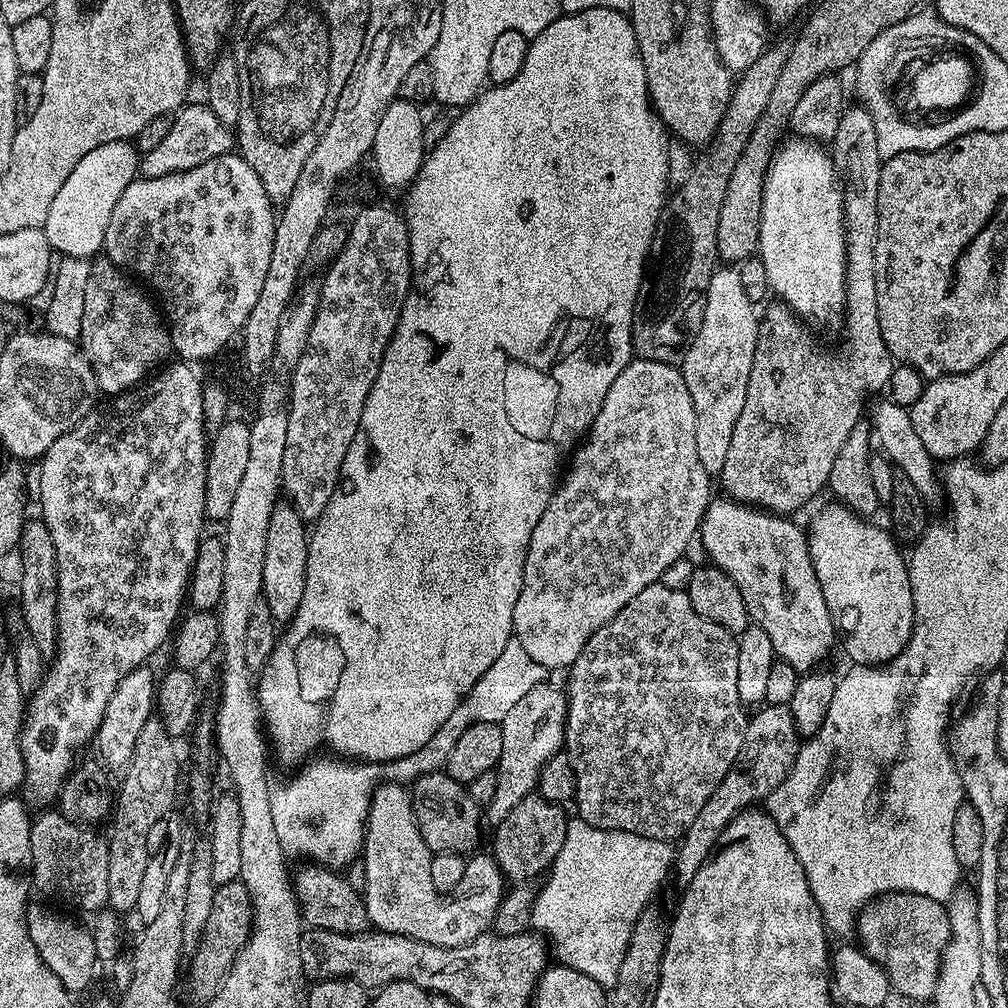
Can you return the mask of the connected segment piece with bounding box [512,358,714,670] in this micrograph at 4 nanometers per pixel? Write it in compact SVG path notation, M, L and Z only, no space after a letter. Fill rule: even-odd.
M634 358L626 366L626 370L622 370L622 374L618 374L618 378L614 378L614 386L610 386L610 390L606 393L606 402L602 402L602 410L598 410L598 418L594 418L592 427L588 429L582 443L571 453L570 463L567 465L566 471L563 473L562 479L559 481L558 487L552 493L550 502L546 506L546 510L542 510L542 518L538 518L538 526L534 526L534 534L530 534L530 546L526 554L526 562L524 563L524 577L522 578L522 590L518 594L518 602L514 602L512 607L512 630L514 638L518 642L522 642L522 650L526 650L526 654L530 654L530 658L534 658L534 662L538 662L545 670L552 668L561 668L567 670L578 658L578 654L582 654L582 650L586 646L586 642L595 632L602 626L606 626L606 622L610 622L618 615L626 606L626 602L630 602L630 598L634 598L634 594L642 594L642 590L646 590L646 586L657 583L662 574L662 570L666 570L666 566L670 566L670 562L678 562L680 556L685 555L689 550L688 543L693 543L694 537L700 531L700 523L706 514L710 501L713 499L714 493L708 483L710 477L706 470L702 470L702 461L698 459L698 449L696 448L694 439L694 402L690 398L690 390L686 390L686 382L684 381L684 373L675 364L663 364L662 362L650 362Z

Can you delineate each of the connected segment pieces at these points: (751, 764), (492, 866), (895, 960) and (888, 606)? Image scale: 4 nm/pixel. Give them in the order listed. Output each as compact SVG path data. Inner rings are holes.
M769 704L755 709L748 721L748 729L744 731L742 750L738 758L732 763L732 769L722 778L718 790L706 798L706 806L698 813L698 818L682 837L682 843L674 852L671 883L676 883L680 890L688 888L694 882L694 874L712 855L714 849L720 844L720 835L724 827L736 817L739 812L745 811L761 802L767 801L768 796L790 774L796 756L800 752L802 737L794 726L794 714L786 704ZM757 711L757 712L756 712ZM760 800L760 801L759 801ZM684 844L684 845L683 845Z
M391 782L377 784L368 803L362 849L362 895L371 927L434 946L457 948L491 929L492 918L506 895L506 881L491 855L473 855L462 882L452 892L441 894L431 882L433 855L418 830L409 789Z
M900 892L900 906L894 912L880 912L888 916L882 926L880 940L890 940L888 944L888 970L896 968L896 976L889 987L910 999L928 1001L935 995L941 956L949 942L950 922L947 907L939 900L925 895Z
M832 502L812 520L812 532L807 533L808 549L822 586L822 594L828 603L832 624L844 636L844 652L852 664L886 664L893 660L908 644L912 637L914 622L914 602L908 581L908 562L905 553L900 553L901 545L891 531L875 528L872 520L857 515L847 505Z

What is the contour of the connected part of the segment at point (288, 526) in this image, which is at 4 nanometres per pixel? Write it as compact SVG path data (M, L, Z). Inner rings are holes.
M287 502L277 503L270 514L266 552L262 558L262 600L268 605L273 621L287 622L296 612L304 589L309 539L305 521L297 515L296 509Z

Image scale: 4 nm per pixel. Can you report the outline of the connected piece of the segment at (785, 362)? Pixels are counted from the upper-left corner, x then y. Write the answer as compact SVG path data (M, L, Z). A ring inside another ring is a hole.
M845 107L842 118L838 122L836 136L830 141L830 155L837 169L842 170L842 183L844 185L844 221L845 233L847 235L847 302L842 317L842 329L844 328L844 336L846 338L844 349L840 352L840 360L836 356L827 356L826 353L819 352L816 349L815 342L812 341L811 334L807 332L809 329L801 323L796 313L783 302L775 302L776 304L769 303L763 309L762 315L759 317L758 342L754 346L754 366L750 366L750 382L752 384L746 386L746 402L742 406L742 414L738 414L737 424L734 425L734 438L730 438L730 451L726 454L726 466L722 466L718 477L718 483L728 491L725 493L731 499L739 500L742 504L750 504L754 508L763 508L766 512L775 512L777 514L796 514L792 512L798 511L811 496L816 496L820 491L825 491L828 479L830 478L830 470L833 469L834 460L838 457L839 450L845 445L846 438L854 430L855 424L862 420L860 411L864 408L862 404L864 395L867 392L874 391L875 388L883 389L887 385L891 374L893 374L896 365L896 361L886 346L885 339L882 338L881 327L878 324L877 278L874 274L874 242L877 241L878 178L880 177L882 161L878 154L878 134L874 130L874 118L868 112L867 107Z

